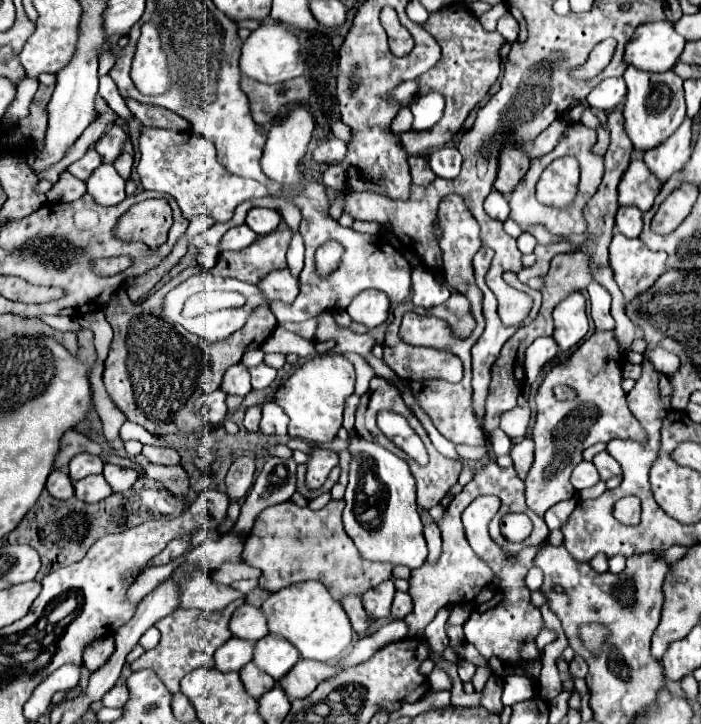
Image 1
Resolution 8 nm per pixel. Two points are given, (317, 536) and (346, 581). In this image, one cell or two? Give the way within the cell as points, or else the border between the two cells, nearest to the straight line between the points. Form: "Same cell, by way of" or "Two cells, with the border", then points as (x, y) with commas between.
Same cell, by way of (323, 566)

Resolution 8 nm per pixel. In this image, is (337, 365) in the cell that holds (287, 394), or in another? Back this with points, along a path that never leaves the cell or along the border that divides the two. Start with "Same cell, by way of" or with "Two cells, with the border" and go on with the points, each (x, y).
Same cell, by way of (315, 384)

